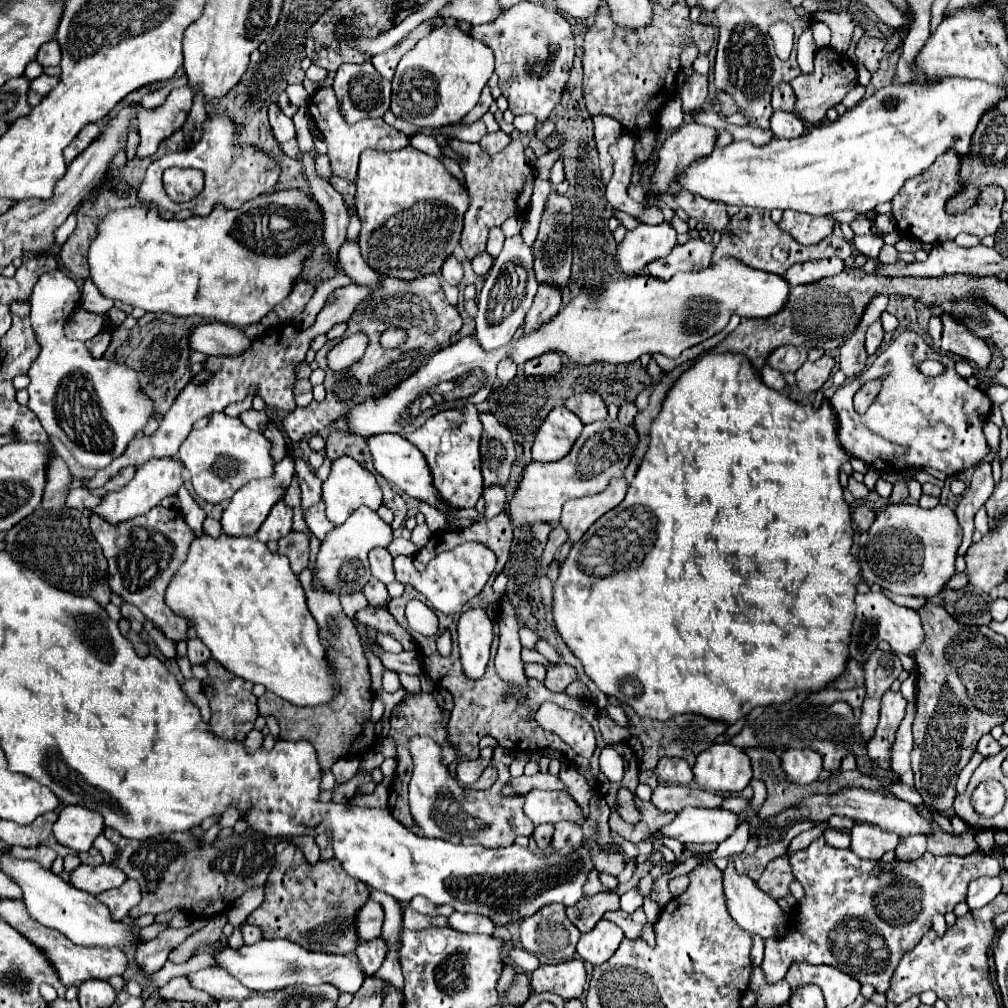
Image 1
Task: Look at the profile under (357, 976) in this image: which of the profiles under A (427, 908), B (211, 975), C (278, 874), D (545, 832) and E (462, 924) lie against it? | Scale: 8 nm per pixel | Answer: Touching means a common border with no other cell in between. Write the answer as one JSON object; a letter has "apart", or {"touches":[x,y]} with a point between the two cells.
{"A":"apart","B":{"touches":[234,978]},"C":{"touches":[306,948]},"D":"apart","E":"apart"}

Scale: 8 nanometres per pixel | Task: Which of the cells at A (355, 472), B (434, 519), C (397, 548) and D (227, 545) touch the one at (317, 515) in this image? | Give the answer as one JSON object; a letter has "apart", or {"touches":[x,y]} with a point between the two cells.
{"A":{"touches":[326,514]},"B":"apart","C":"apart","D":"apart"}

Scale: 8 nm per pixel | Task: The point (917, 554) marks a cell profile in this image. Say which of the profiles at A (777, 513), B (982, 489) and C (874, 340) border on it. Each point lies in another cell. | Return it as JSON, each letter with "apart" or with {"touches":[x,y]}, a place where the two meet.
{"A":{"touches":[860,566]},"B":{"touches":[960,529]},"C":"apart"}

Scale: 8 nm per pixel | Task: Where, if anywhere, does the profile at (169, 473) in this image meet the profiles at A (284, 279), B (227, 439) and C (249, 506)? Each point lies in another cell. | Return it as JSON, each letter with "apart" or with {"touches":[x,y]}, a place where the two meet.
{"A":"apart","B":{"touches":[181,462]},"C":"apart"}

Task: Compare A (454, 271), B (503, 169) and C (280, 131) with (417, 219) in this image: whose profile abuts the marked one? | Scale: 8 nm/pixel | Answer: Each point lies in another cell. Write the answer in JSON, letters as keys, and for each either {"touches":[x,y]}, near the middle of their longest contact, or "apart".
{"A":{"touches":[445,262]},"B":{"touches":[465,213]},"C":"apart"}

